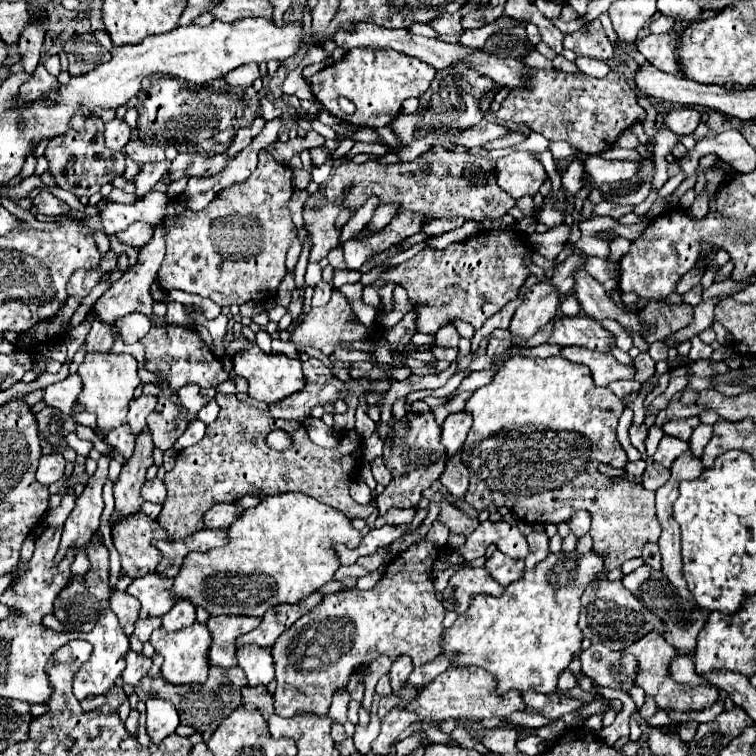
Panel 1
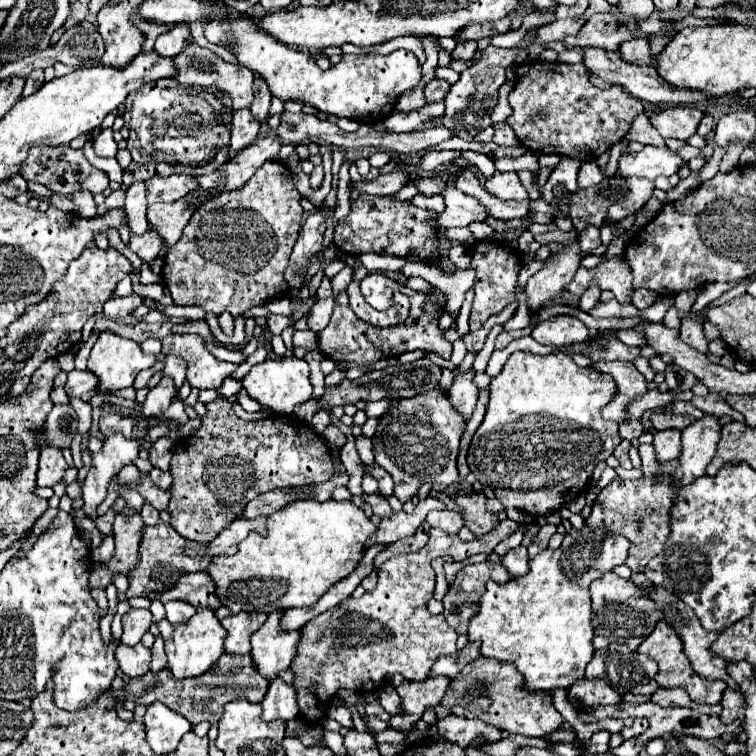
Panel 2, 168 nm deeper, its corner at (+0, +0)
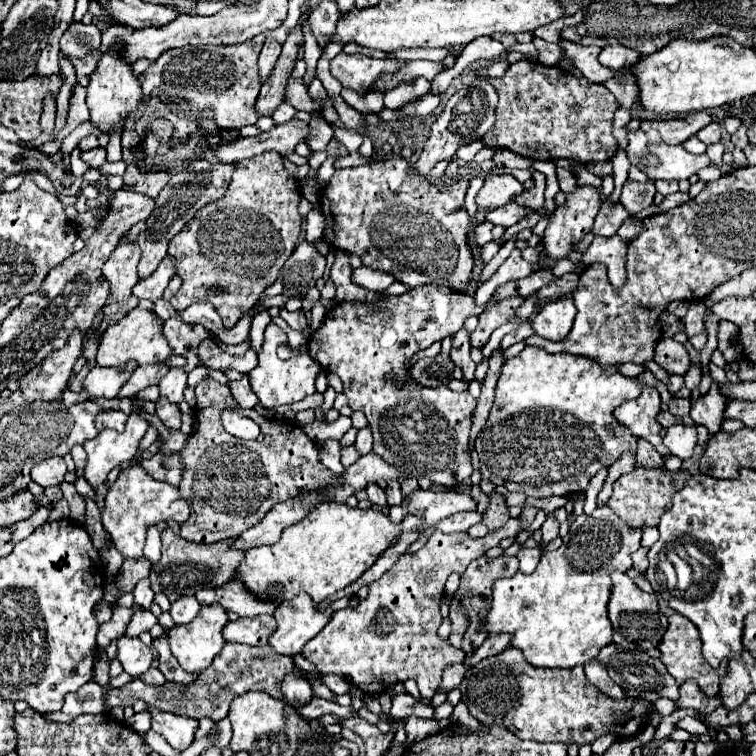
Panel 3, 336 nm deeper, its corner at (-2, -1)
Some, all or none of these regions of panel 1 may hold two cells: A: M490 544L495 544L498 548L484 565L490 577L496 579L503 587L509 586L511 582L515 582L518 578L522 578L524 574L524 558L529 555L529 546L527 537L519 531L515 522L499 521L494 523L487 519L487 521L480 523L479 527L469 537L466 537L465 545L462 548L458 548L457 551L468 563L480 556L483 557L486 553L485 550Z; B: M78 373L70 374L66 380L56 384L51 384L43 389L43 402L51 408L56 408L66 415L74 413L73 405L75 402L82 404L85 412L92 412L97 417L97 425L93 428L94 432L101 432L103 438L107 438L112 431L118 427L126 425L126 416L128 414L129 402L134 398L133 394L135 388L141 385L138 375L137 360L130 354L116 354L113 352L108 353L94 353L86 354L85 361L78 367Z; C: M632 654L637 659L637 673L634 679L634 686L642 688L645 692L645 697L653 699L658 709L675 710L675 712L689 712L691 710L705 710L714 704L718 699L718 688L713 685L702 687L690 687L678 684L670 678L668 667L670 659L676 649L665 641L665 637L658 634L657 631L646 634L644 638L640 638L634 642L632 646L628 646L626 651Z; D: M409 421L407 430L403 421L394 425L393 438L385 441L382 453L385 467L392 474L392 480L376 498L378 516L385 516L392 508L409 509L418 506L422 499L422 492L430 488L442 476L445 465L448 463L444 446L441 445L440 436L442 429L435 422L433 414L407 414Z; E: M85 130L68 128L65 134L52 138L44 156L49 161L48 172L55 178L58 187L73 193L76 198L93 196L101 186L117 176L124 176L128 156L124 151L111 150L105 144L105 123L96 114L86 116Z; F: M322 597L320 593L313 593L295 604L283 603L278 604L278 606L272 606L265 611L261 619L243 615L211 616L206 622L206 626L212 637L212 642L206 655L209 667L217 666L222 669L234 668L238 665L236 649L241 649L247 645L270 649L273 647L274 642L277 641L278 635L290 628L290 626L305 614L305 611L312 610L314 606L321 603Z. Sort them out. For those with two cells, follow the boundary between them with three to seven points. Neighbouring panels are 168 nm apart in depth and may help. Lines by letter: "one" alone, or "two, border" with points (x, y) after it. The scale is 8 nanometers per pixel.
A: two, border (498, 549), (510, 557), (523, 559)
B: two, border (78, 373), (81, 388), (77, 394), (76, 401)
C: one
D: one
E: one
F: two, border (261, 619), (256, 627), (243, 633), (235, 640), (236, 648)

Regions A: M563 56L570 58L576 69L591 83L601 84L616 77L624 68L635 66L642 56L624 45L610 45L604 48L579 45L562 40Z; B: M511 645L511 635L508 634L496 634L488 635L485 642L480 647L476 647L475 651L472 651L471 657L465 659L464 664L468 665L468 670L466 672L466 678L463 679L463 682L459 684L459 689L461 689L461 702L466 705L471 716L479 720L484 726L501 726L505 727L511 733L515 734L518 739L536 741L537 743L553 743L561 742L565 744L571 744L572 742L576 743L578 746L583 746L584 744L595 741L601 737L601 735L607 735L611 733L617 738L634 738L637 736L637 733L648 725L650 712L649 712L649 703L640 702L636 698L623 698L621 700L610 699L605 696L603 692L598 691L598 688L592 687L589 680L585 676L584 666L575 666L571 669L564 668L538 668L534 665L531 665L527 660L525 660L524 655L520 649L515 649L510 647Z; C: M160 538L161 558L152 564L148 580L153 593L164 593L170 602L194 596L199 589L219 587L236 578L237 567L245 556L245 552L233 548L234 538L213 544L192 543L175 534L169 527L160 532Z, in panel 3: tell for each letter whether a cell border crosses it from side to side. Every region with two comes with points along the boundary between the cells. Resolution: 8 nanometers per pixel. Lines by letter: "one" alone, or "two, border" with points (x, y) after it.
A: two, border (602, 48), (599, 51), (598, 60), (616, 73)
B: two, border (509, 647), (481, 659), (469, 669)
C: one

